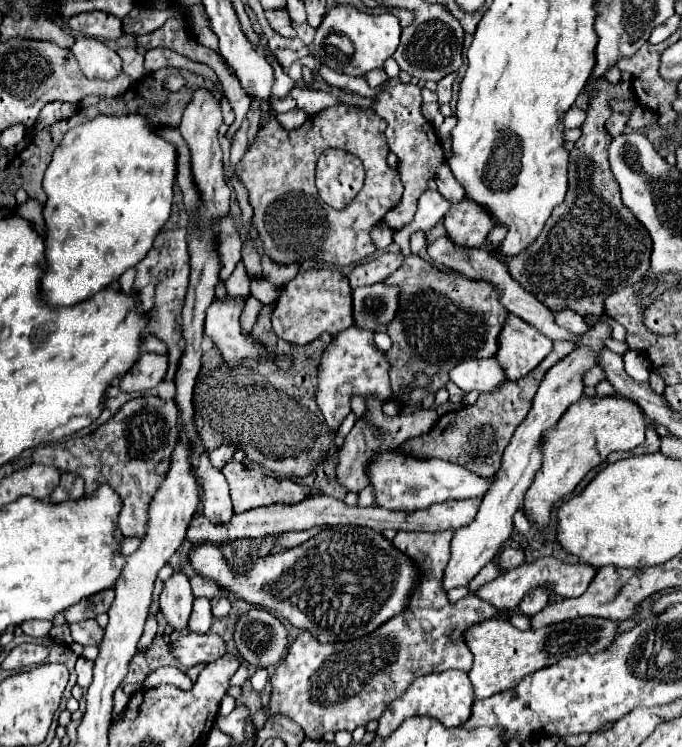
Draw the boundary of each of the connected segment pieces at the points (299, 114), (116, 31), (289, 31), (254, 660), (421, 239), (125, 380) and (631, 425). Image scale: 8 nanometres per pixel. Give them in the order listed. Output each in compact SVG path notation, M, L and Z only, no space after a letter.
M295 109L295 111L287 111L287 113L279 113L277 121L285 127L285 129L297 129L301 127L301 123L305 123L307 113L303 109Z
M91 11L91 13L79 13L67 21L67 25L73 31L83 33L85 37L95 37L101 41L115 41L123 35L123 21L117 17L111 17L103 11Z
M269 9L265 11L265 17L269 21L269 25L283 37L295 37L295 29L291 25L291 19L289 19L289 13L287 9Z
M249 609L235 623L235 645L239 655L253 667L277 665L287 651L287 629L265 609Z
M417 230L410 236L410 250L412 254L418 254L426 246L425 231Z
M143 353L139 361L121 377L121 391L145 391L157 387L167 373L169 359L157 353Z
M583 397L571 405L559 423L543 433L541 455L543 463L537 471L531 487L525 493L521 509L525 515L543 531L549 525L553 505L565 495L573 493L579 481L601 461L607 459L611 451L635 449L645 439L645 417L641 409L623 397Z

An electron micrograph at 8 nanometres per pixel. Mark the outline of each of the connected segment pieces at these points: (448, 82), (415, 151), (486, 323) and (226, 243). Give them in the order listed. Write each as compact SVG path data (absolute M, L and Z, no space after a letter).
M451 73L451 75L443 77L443 79L437 83L437 95L439 95L439 103L441 103L441 105L451 101L451 95L453 95L451 87L453 87L453 79L455 79L455 75L457 75L457 73Z
M397 77L389 79L387 87L373 97L371 109L387 119L385 135L389 141L389 149L399 157L399 175L405 191L397 207L389 209L389 213L385 213L383 217L383 223L387 223L391 229L399 229L413 221L413 215L417 211L417 199L427 189L427 181L433 179L437 169L445 163L445 157L435 127L429 125L429 121L421 113L421 97L415 83L403 83Z
M409 255L407 261L401 265L401 269L397 269L383 283L397 285L401 289L397 317L387 325L387 333L393 339L391 349L385 353L385 357L389 357L389 365L391 365L389 379L393 385L393 397L391 397L393 401L399 403L401 385L409 383L413 373L417 373L421 369L427 371L433 379L427 393L435 393L449 383L449 371L455 365L459 365L461 361L479 359L475 353L487 353L487 357L497 355L501 325L505 323L505 317L509 317L509 311L501 305L501 301L499 301L501 291L493 283L487 283L483 279L469 279L457 271L451 271L451 269L439 269L439 267L431 265L429 261L421 259L419 255Z
M223 217L219 223L219 253L221 253L221 281L225 281L241 261L241 239L235 231L235 221Z

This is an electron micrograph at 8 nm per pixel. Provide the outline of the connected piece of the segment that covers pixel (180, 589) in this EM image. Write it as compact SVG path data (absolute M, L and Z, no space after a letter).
M175 571L173 577L165 581L165 587L161 591L159 603L161 603L161 615L165 617L167 625L173 627L175 633L187 633L187 621L191 615L193 605L193 591L189 585L189 579L185 573Z

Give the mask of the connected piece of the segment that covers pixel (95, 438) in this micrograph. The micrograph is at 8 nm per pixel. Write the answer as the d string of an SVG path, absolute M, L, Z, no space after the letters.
M141 395L141 397L129 399L105 425L101 425L91 435L45 445L33 453L33 459L35 463L53 465L59 471L71 471L71 473L81 475L85 479L85 493L95 491L101 483L109 483L123 499L123 509L119 513L119 529L123 531L125 537L143 537L149 505L153 501L153 495L161 487L165 473L169 471L171 453L179 441L179 433L181 433L181 427L179 427L179 411L177 411L175 401L161 399L157 395Z

